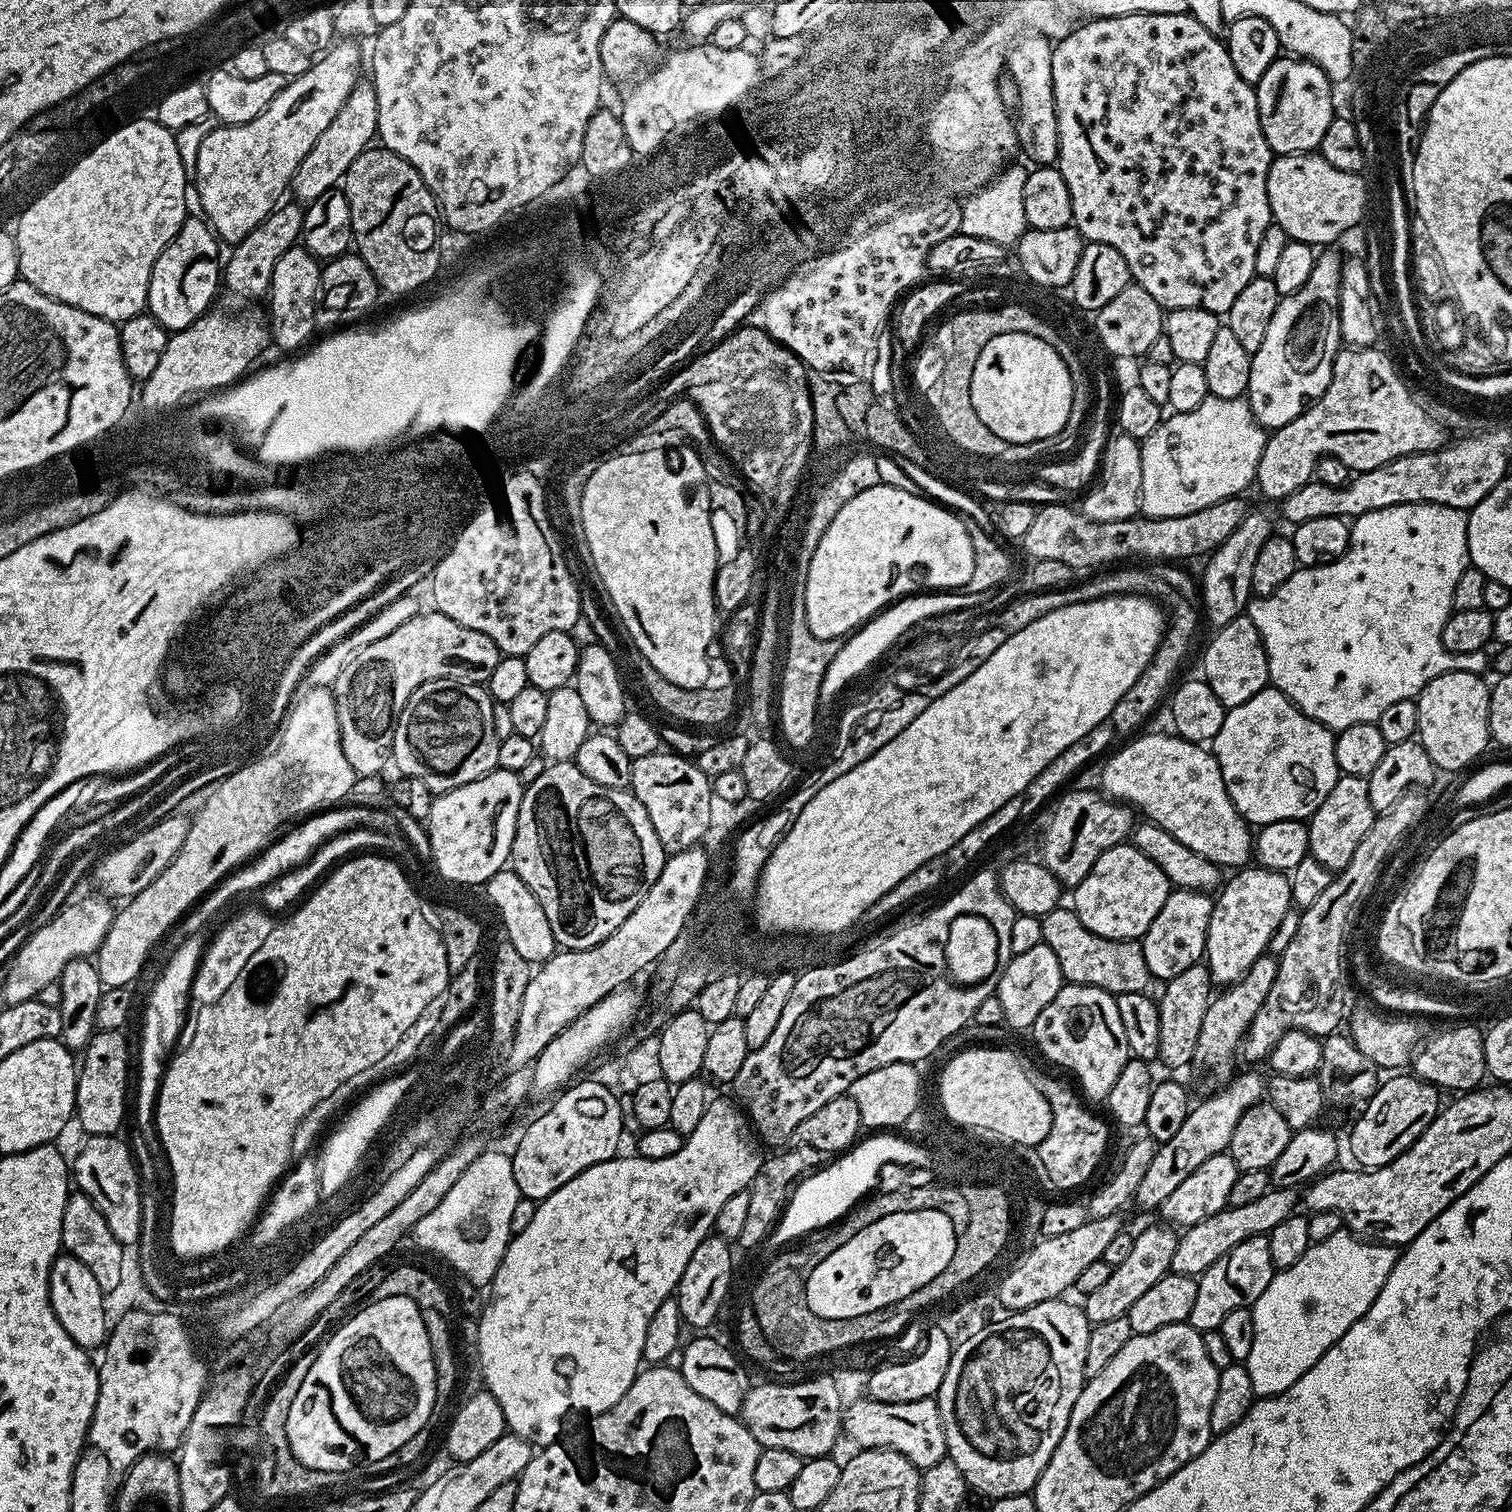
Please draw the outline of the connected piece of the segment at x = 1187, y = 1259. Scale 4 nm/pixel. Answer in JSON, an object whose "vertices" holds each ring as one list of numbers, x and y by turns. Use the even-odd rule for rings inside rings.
{"vertices":[[1269,1187,1262,1198,1255,1202,1249,1202,1246,1206,1225,1206,1218,1214,1210,1214,1210,1218,1202,1218,1197,1224,1187,1225,1179,1233,1174,1246,1174,1258,1172,1259,1172,1272,1178,1276,1191,1276,1199,1278,1218,1258,1222,1258,1238,1242,1246,1242,1251,1236,1267,1236,1282,1218,1293,1215,1298,1208,1298,1192,1295,1188]]}

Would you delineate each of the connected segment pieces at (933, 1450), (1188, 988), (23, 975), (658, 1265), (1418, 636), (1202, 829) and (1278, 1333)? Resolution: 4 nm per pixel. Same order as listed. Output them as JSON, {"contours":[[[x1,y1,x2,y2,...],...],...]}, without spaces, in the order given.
{"contours":[[[871,1398,856,1400,847,1405,842,1416,842,1428,854,1443,865,1448,889,1448,902,1453,907,1460,921,1470,934,1466,934,1462,945,1459,948,1447,946,1434,940,1417,940,1407,935,1399,915,1400,905,1404,878,1402]],[[1201,962,1190,966,1190,970,1182,970,1182,974,1167,981,1163,988,1164,993,1158,996,1160,1005,1158,1014,1159,1059,1165,1060,1172,1068,1184,1068,1188,1063,1191,1065,1196,1058,1202,1018,1206,1018,1206,1010,1214,995,1212,972,1208,969,1207,963]],[[65,907,57,916,45,919,45,924,33,936,31,933,12,957,6,968,8,973,4,976,5,1005,36,999,38,990,44,989,49,982,59,980,62,970,72,961,99,953,106,920,100,916,80,916,79,910,72,907]],[[713,1099,708,1105,706,1114,702,1114,702,1122,698,1122,696,1129,685,1139,684,1145,677,1153,670,1154,670,1158,644,1160,638,1154,621,1155,619,1158,582,1170,582,1174,570,1178,566,1186,554,1190,554,1194,539,1201,534,1218,530,1218,530,1226,526,1226,526,1230,515,1233,509,1240,506,1254,490,1285,492,1296,490,1292,490,1299,478,1320,480,1337,477,1338,476,1344,480,1347,483,1387,498,1402,498,1406,502,1406,504,1423,511,1435,521,1436,533,1446,552,1444,555,1440,561,1439,565,1431,563,1430,564,1419,572,1411,581,1412,584,1418,600,1416,606,1410,610,1410,610,1406,614,1406,614,1402,618,1402,618,1398,622,1398,626,1390,630,1390,636,1373,642,1368,644,1360,642,1346,646,1342,646,1326,650,1326,650,1318,654,1310,658,1310,658,1306,662,1306,662,1302,675,1293,676,1284,682,1278,682,1270,686,1270,686,1262,690,1262,690,1254,694,1254,694,1250,698,1250,700,1243,715,1229,718,1210,726,1206,726,1198,745,1191,760,1169,761,1141,747,1115,731,1099,728,1100]],[[1399,504,1398,506,1386,506,1382,510,1370,510,1370,514,1362,514,1355,517,1350,524,1351,541,1348,548,1345,549,1341,556,1335,560,1330,560,1327,563,1319,564,1316,567,1297,567,1294,574,1290,574,1290,578,1286,578,1286,582,1282,582,1282,586,1278,586,1278,590,1274,590,1274,594,1269,596,1261,596,1253,599,1246,609,1246,615,1252,620,1257,632,1260,635,1260,640,1264,645,1265,654,1268,658,1268,678,1271,687,1280,689,1301,712,1309,716,1311,720,1317,720,1319,724,1323,724,1329,730,1343,730,1354,726,1355,724,1371,724,1379,721,1382,710,1387,710,1389,706,1394,706,1394,702,1402,702,1403,700,1410,700,1419,697,1420,691,1430,683,1434,678,1438,678,1447,672,1464,672,1474,673,1476,675,1483,675,1489,664,1488,655,1485,651,1468,651,1466,654,1458,655,1454,652,1448,652,1444,649,1444,643,1440,635,1444,629,1444,623,1448,621,1450,613,1453,611,1452,595,1454,594,1454,586,1458,586,1458,578,1462,578,1464,569,1469,567,1470,561,1468,558,1468,512,1463,508,1451,508,1450,506,1442,506,1441,504]],[[1152,732,1149,736,1140,736,1133,744,1126,745,1121,752,1114,753,1105,762,1104,769,1100,772,1100,784,1109,797,1127,802,1137,813,1145,812,1148,815,1145,817,1151,823,1164,828,1175,840,1182,842,1182,846,1202,854,1217,866,1225,866,1224,864,1244,866,1253,855,1253,833,1228,796,1216,757,1207,747,1199,743,1182,740,1175,734,1159,736,1158,733]],[[1342,1230,1313,1244,1294,1266,1273,1275,1270,1286,1251,1307,1254,1350,1250,1350,1246,1363,1257,1397,1276,1396,1294,1386,1332,1344,1339,1342,1342,1334,1370,1310,1390,1270,1394,1270,1397,1255,1393,1245,1369,1242]]]}

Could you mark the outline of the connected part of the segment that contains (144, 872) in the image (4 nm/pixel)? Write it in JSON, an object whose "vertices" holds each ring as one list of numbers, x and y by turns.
{"vertices":[[173,814,159,820,153,828,133,835,133,840,117,846,113,852,108,852,104,857,97,859,94,864,94,877,96,884,108,896,124,896,131,898,138,895,154,878,158,878,170,866,170,862,182,850,186,842,186,834,190,823,189,817]]}

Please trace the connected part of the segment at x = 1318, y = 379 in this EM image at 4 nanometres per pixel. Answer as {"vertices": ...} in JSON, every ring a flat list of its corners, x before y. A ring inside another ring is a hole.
{"vertices":[[1336,250,1321,251,1314,262,1314,270,1310,270,1310,278,1306,278,1304,285,1298,290,1294,290,1294,294,1290,294,1281,299,1278,310,1274,310,1274,318,1270,318,1270,327,1266,330,1266,339,1264,339,1262,346,1257,352,1251,353,1252,365,1250,366,1250,382,1248,383,1246,399,1250,410,1254,414,1254,418,1265,430,1275,430,1286,426,1290,422,1294,422,1294,418,1301,416,1301,414,1304,413,1304,409,1307,408,1312,401,1317,400,1317,398,1321,396,1326,390,1326,386,1330,386,1330,378,1334,370,1336,355,1342,350,1342,341,1340,338,1340,270,1342,267,1342,256,1332,251]]}

